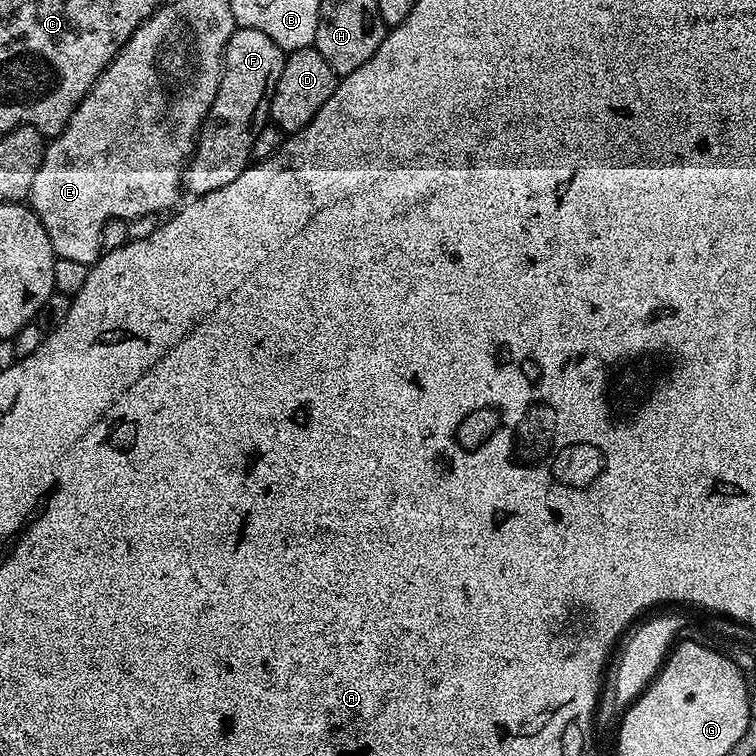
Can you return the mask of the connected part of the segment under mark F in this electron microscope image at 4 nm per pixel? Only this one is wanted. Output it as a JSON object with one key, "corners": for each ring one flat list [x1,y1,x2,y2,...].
{"corners":[[237,27,233,32,230,42,226,42,224,72,220,75,218,92,196,141,194,155,184,166,182,188,185,193,192,192,188,194,193,197,205,196,210,190,218,190,218,186,226,186,226,182,234,182,234,178,238,178,238,174,242,174,242,170,248,167,252,160,254,138,258,138,258,134,270,120,270,102,274,86,278,86,278,78,282,75,285,55,277,44,270,42,270,38,262,34,262,30]]}

